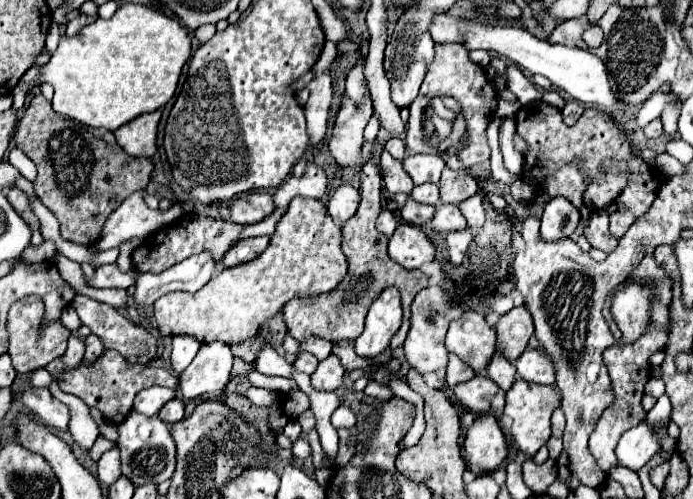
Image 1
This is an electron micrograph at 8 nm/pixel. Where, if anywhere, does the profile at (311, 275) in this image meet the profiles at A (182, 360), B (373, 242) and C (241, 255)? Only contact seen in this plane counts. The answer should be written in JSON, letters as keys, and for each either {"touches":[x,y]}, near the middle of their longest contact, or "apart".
{"A":{"touches":[188,335]},"B":{"touches":[337,284]},"C":{"touches":[249,260]}}

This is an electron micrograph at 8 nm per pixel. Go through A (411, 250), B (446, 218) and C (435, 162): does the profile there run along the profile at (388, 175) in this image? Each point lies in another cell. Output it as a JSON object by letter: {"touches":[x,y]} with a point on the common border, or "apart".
{"A":"apart","B":"apart","C":{"touches":[408,173]}}

